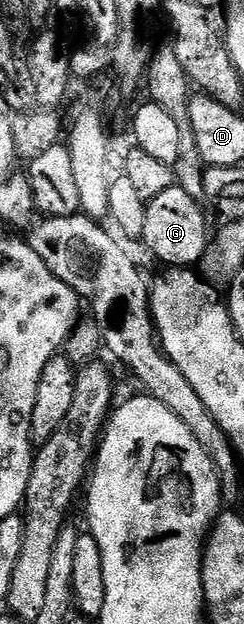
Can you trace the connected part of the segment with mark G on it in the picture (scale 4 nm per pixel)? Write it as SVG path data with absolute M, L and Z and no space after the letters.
M178 185L165 189L165 193L157 193L146 204L144 213L144 231L142 245L148 247L161 262L167 263L171 269L187 269L204 258L209 246L209 231L205 225L207 219L203 216L200 200L185 193Z

